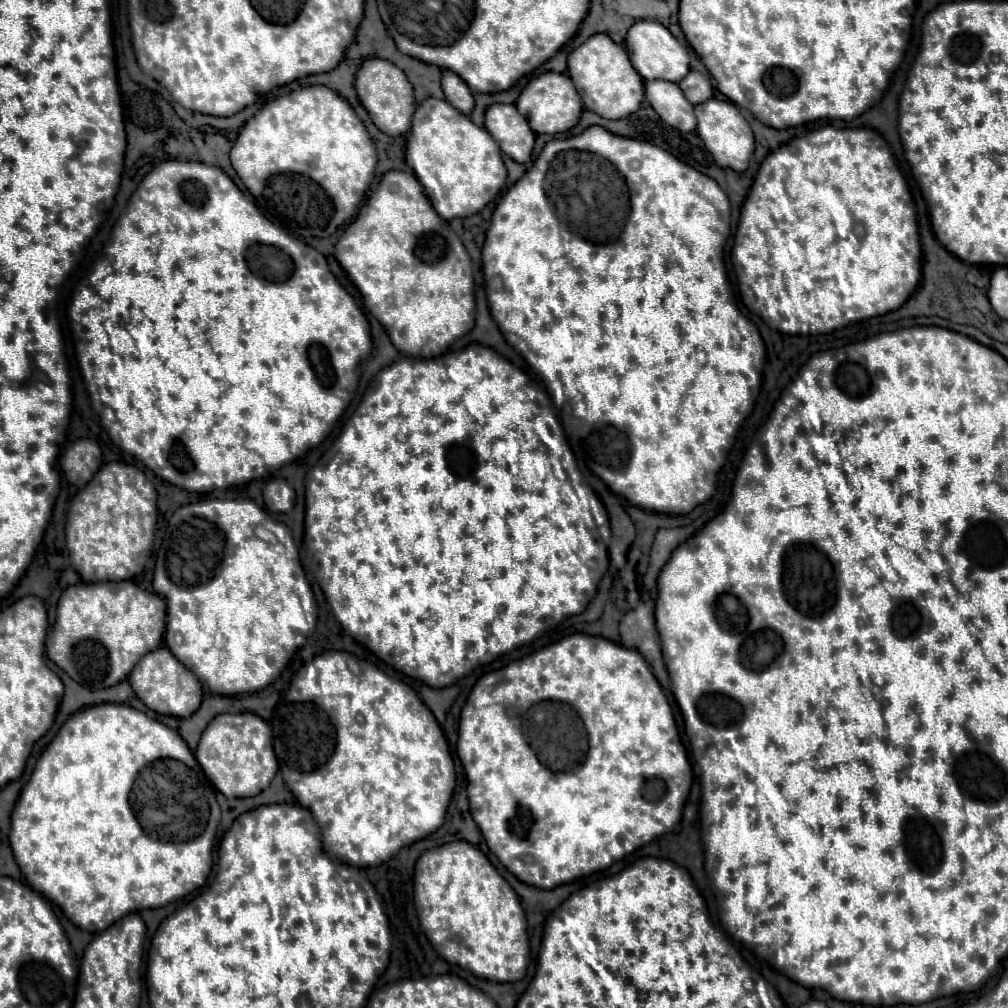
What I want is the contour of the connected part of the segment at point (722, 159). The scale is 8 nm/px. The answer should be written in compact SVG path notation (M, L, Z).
M709 99L705 103L695 105L695 117L697 117L697 133L703 139L707 151L713 155L715 163L719 167L731 167L735 171L745 171L755 151L755 139L753 139L749 123L739 113L739 109L729 101Z

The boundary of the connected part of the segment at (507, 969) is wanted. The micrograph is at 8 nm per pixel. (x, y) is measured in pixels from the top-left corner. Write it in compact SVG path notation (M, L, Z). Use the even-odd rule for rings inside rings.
M455 841L437 849L425 851L415 863L415 909L423 933L427 935L433 949L451 965L461 965L477 977L511 983L519 981L527 969L529 941L527 941L527 919L519 903L517 893L489 863L489 859L467 841Z

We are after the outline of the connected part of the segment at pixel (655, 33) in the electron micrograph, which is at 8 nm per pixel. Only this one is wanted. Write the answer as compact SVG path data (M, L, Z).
M649 19L635 21L629 27L629 31L627 31L625 47L627 47L627 53L631 57L633 67L647 81L651 81L651 79L665 79L665 81L677 83L677 81L681 81L689 73L689 53L687 53L687 49L659 21L649 21Z

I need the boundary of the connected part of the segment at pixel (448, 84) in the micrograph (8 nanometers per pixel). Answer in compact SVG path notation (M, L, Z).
M443 69L443 75L441 75L441 87L443 87L443 93L445 93L445 99L457 107L461 113L469 115L471 109L473 109L473 95L469 91L469 87L465 85L465 81L449 71L449 69Z

